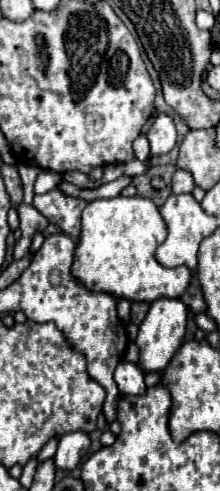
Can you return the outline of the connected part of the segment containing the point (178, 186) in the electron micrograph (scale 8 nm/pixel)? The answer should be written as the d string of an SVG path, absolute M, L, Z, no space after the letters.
M178 169L174 173L174 177L172 177L172 189L174 189L174 193L192 193L194 187L196 185L194 185L192 173L188 173L184 169Z

